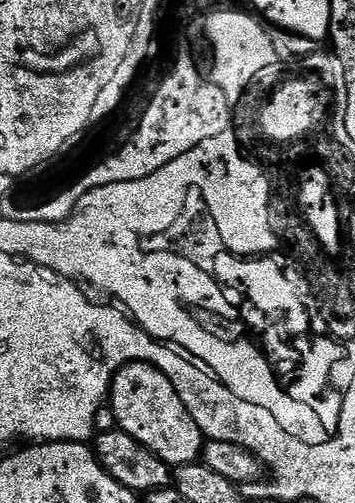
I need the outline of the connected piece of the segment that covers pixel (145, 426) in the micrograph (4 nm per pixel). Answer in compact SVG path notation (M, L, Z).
M127 363L115 374L109 392L109 406L118 430L129 433L129 437L145 445L172 468L194 463L202 456L205 442L202 429L197 421L193 421L189 409L185 409L169 377L150 363Z

